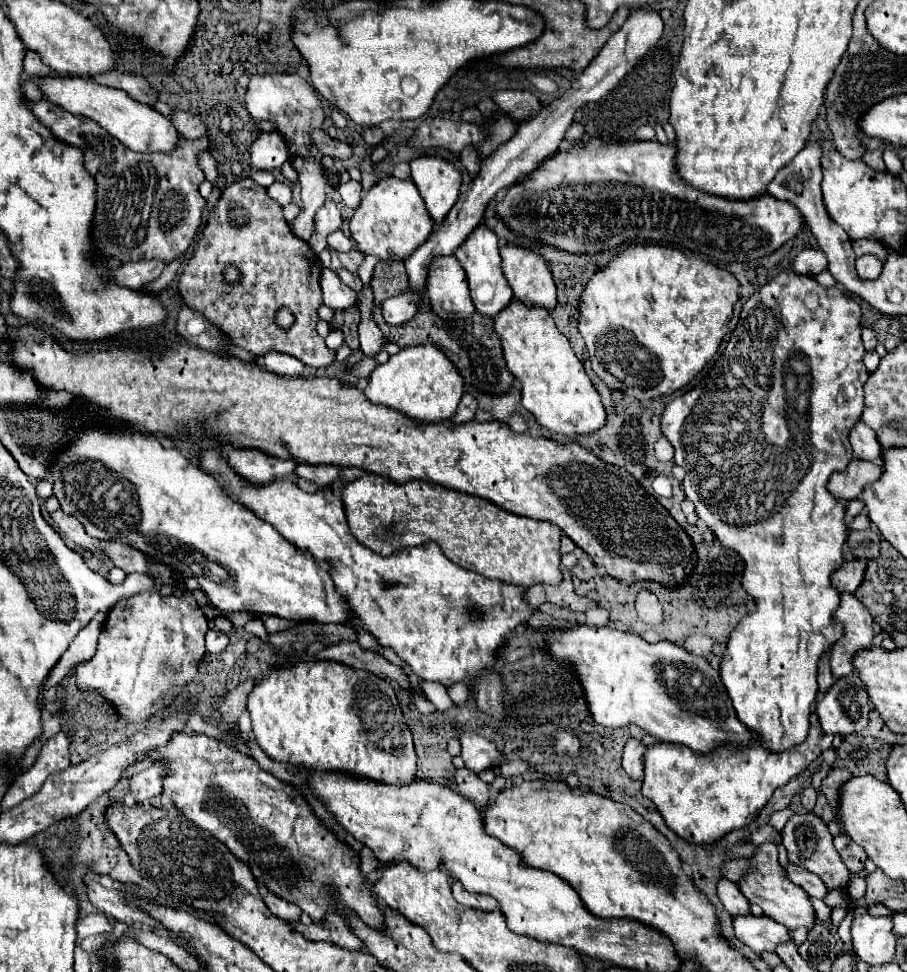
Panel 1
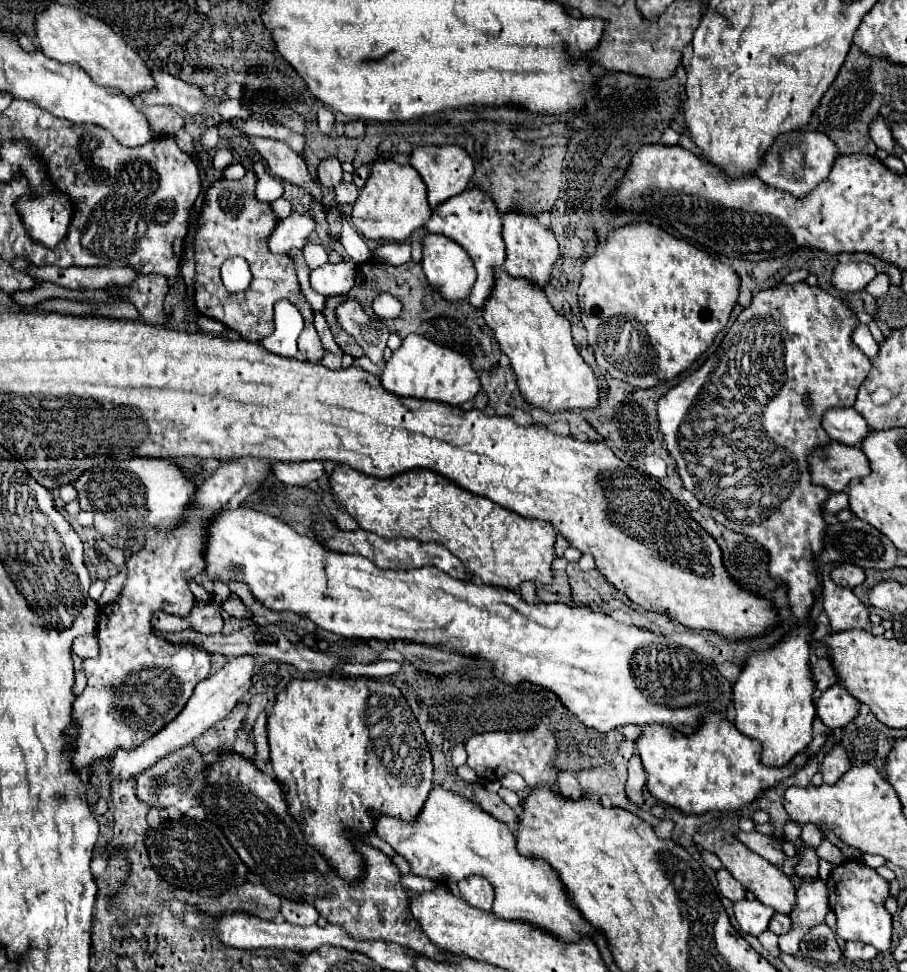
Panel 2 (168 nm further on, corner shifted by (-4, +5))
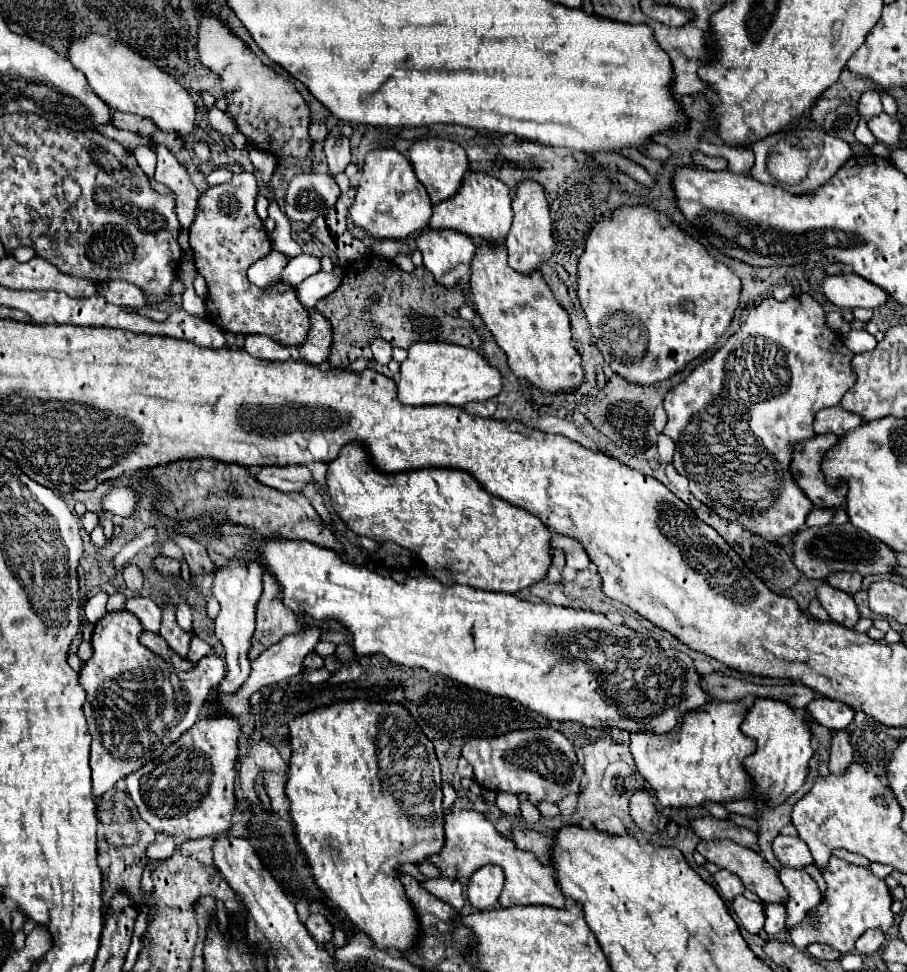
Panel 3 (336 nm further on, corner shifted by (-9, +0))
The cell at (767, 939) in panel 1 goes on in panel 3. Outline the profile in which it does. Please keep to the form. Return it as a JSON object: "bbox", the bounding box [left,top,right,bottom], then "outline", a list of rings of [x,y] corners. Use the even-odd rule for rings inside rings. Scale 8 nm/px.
{"bbox":[733,896,765,934],"outline":[[[737,896],[733,902],[733,912],[737,914],[737,918],[741,920],[741,926],[751,932],[757,934],[763,928],[765,922],[765,914],[763,914],[763,906],[761,902],[751,902],[745,896]]]}

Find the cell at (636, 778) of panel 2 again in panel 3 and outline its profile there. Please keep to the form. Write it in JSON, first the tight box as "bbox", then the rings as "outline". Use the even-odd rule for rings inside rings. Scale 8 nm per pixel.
{"bbox":[629,788,669,834],"outline":[[[647,788],[635,792],[629,806],[631,806],[631,818],[635,820],[635,824],[641,830],[655,834],[655,832],[663,832],[667,828],[669,820],[661,812],[657,812]]]}

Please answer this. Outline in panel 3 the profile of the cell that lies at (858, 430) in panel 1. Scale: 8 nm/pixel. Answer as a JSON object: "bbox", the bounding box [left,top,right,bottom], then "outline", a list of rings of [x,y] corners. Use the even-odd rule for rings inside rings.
{"bbox":[813,406,863,438],"outline":[[[831,406],[831,408],[823,408],[823,410],[819,410],[819,414],[815,414],[813,430],[815,430],[815,434],[833,432],[841,438],[849,430],[857,428],[861,422],[863,422],[863,418],[859,418],[859,414],[847,412],[841,406]]]}

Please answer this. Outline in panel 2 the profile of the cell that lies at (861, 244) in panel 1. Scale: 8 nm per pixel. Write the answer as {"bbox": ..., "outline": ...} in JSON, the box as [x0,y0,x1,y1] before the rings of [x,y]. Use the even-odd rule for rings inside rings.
{"bbox":[865,273,890,298],"outline":[[[879,273],[867,285],[865,290],[876,298],[884,297],[889,290],[890,279],[886,273]]]}

